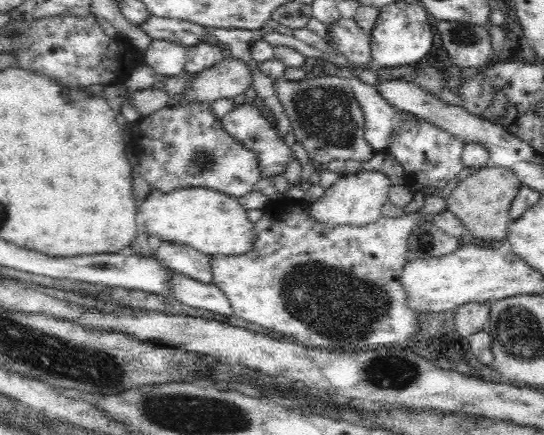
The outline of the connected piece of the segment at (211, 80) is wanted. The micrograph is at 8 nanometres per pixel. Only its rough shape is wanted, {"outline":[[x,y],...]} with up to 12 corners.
{"outline":[[234,58],[188,82],[190,102],[214,104],[246,94],[252,72]]}

